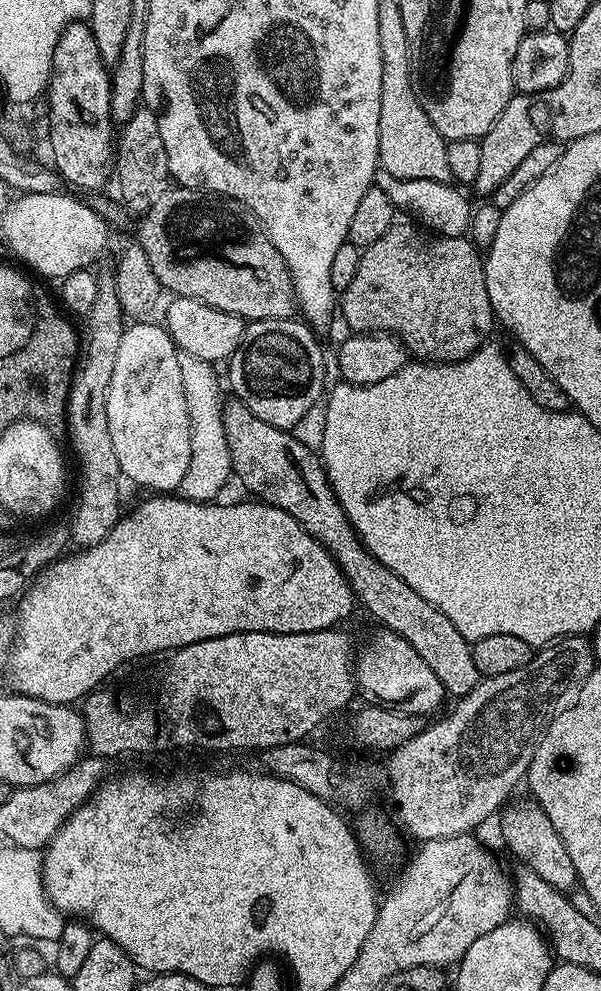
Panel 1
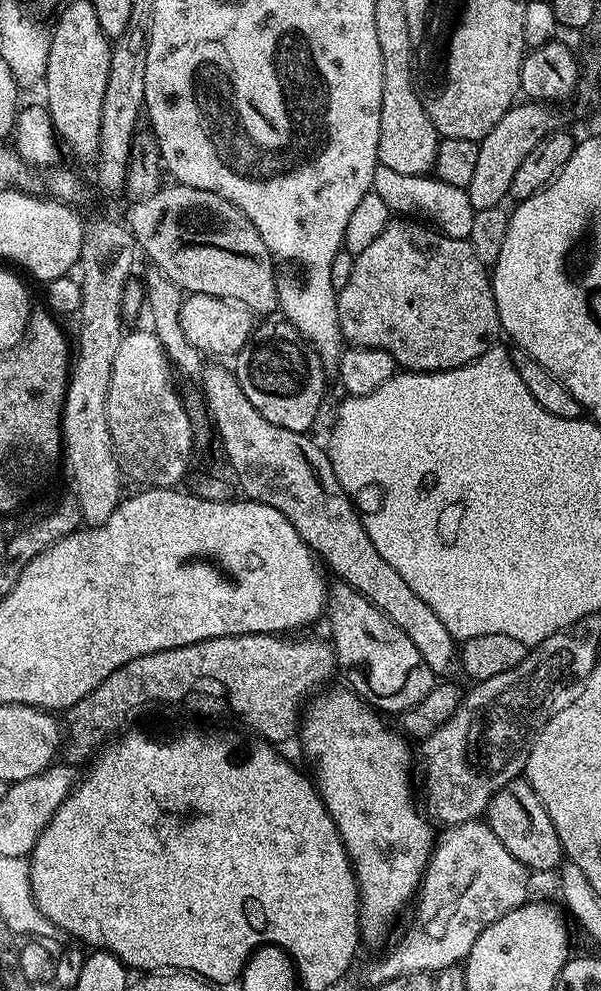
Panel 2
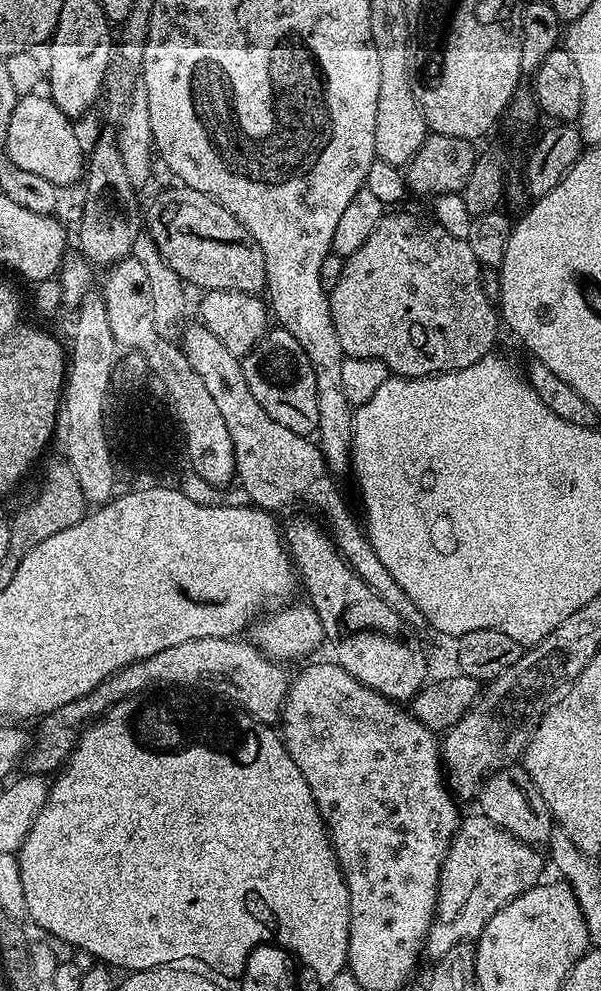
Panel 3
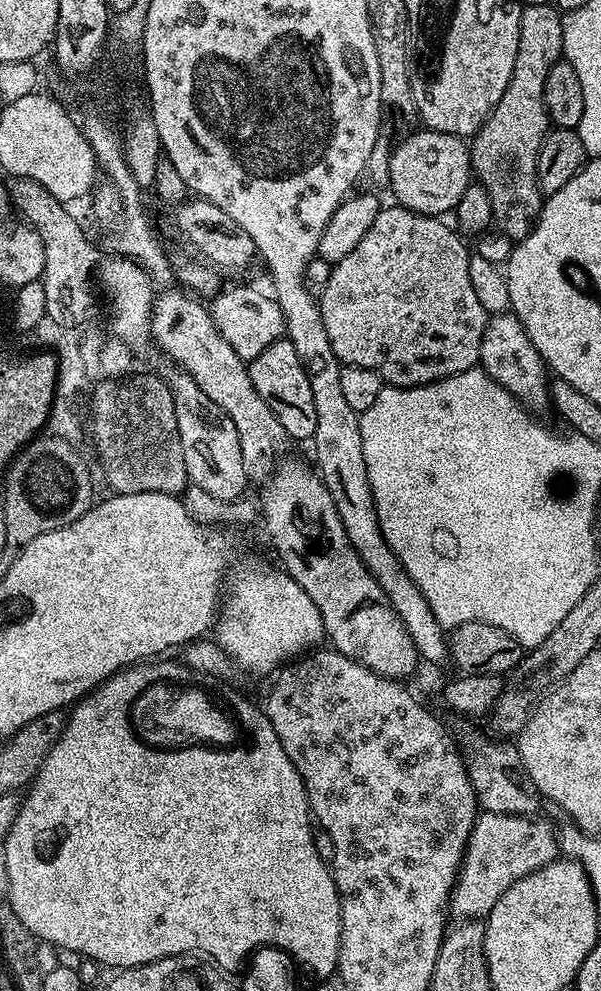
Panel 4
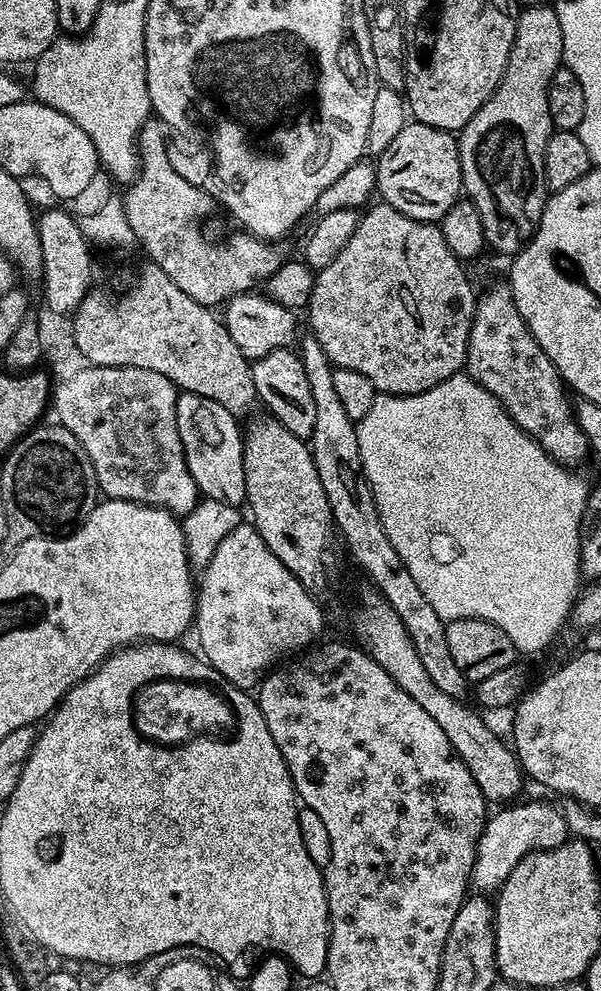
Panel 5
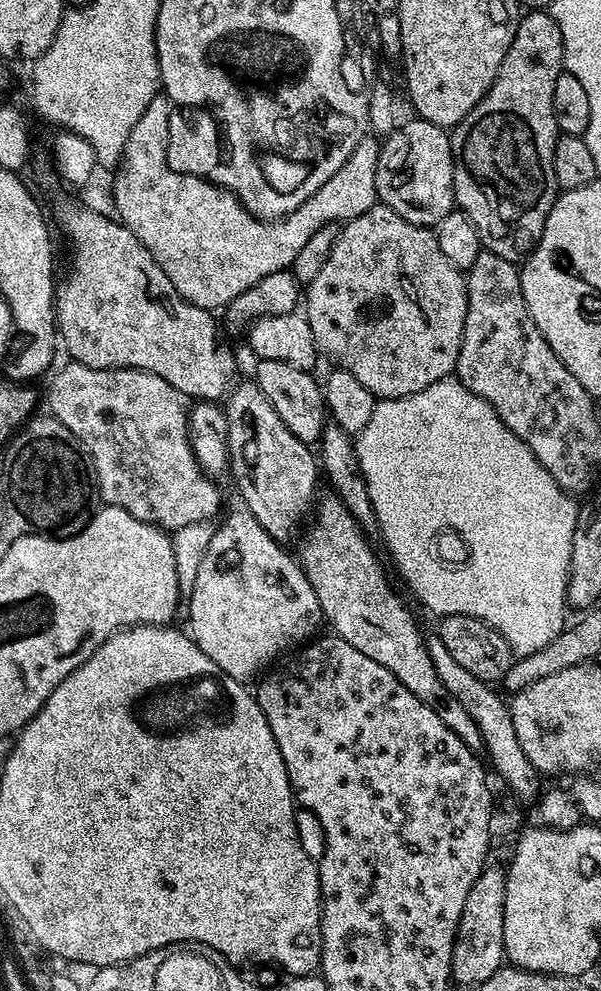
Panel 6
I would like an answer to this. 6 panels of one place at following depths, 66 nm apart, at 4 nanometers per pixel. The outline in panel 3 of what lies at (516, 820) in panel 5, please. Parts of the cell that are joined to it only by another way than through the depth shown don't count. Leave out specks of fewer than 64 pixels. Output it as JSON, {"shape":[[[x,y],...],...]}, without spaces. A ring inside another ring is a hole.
{"shape":[[[465,815],[442,866],[436,910],[428,931],[427,955],[439,958],[454,950],[454,946],[475,941],[502,906],[541,883],[546,860],[540,857],[540,852],[539,847],[515,840],[509,832],[494,826],[490,818]]]}

